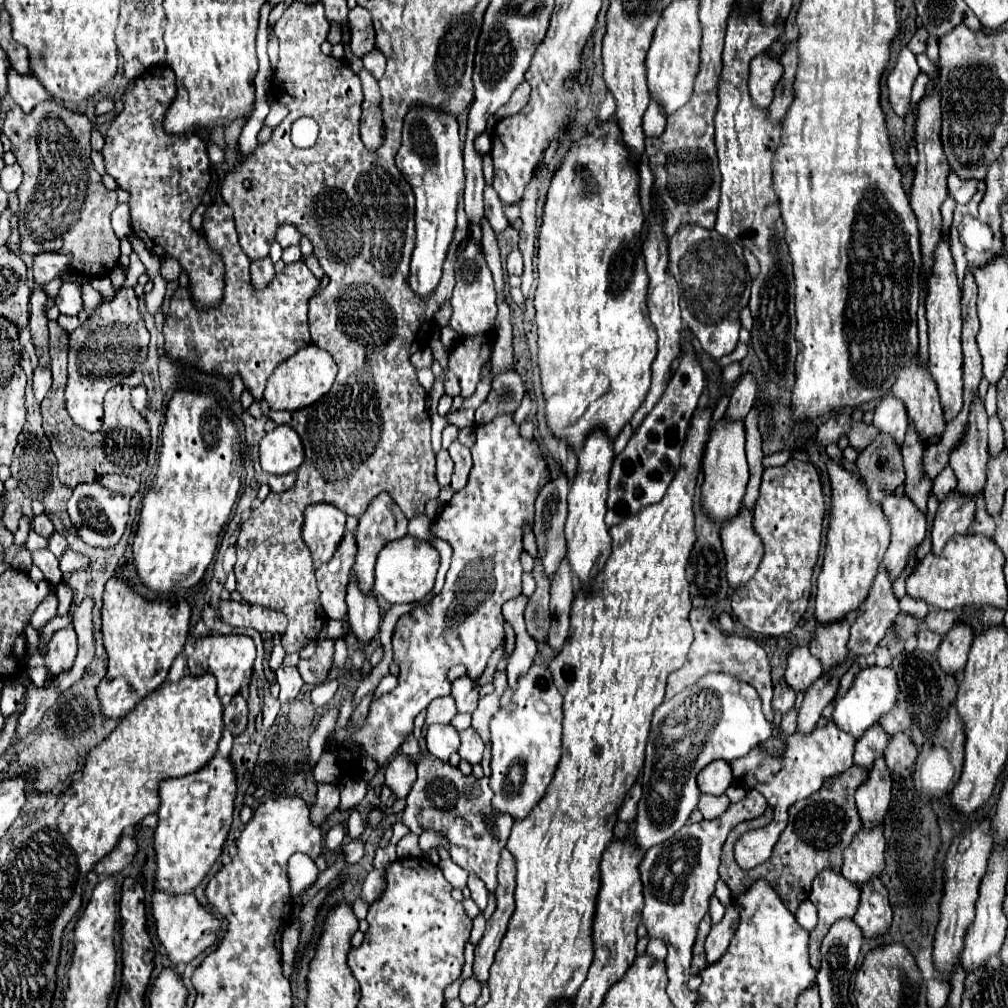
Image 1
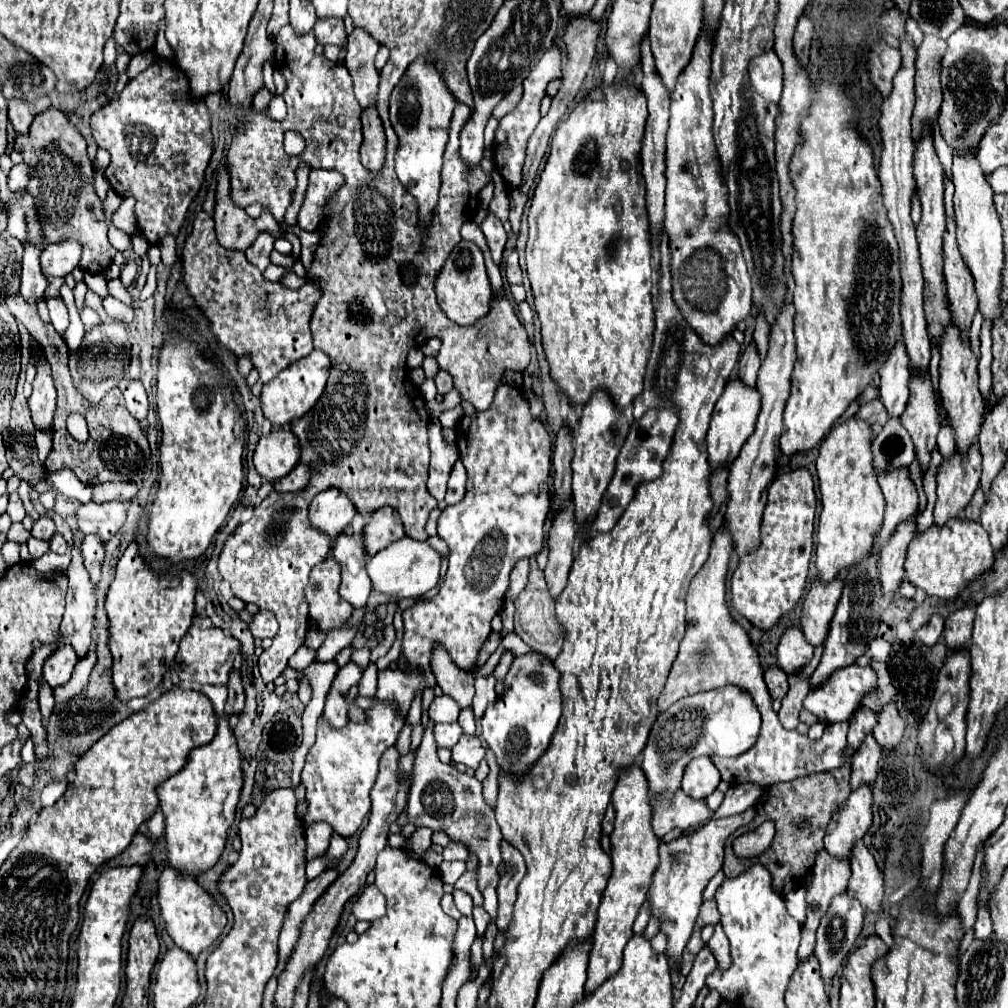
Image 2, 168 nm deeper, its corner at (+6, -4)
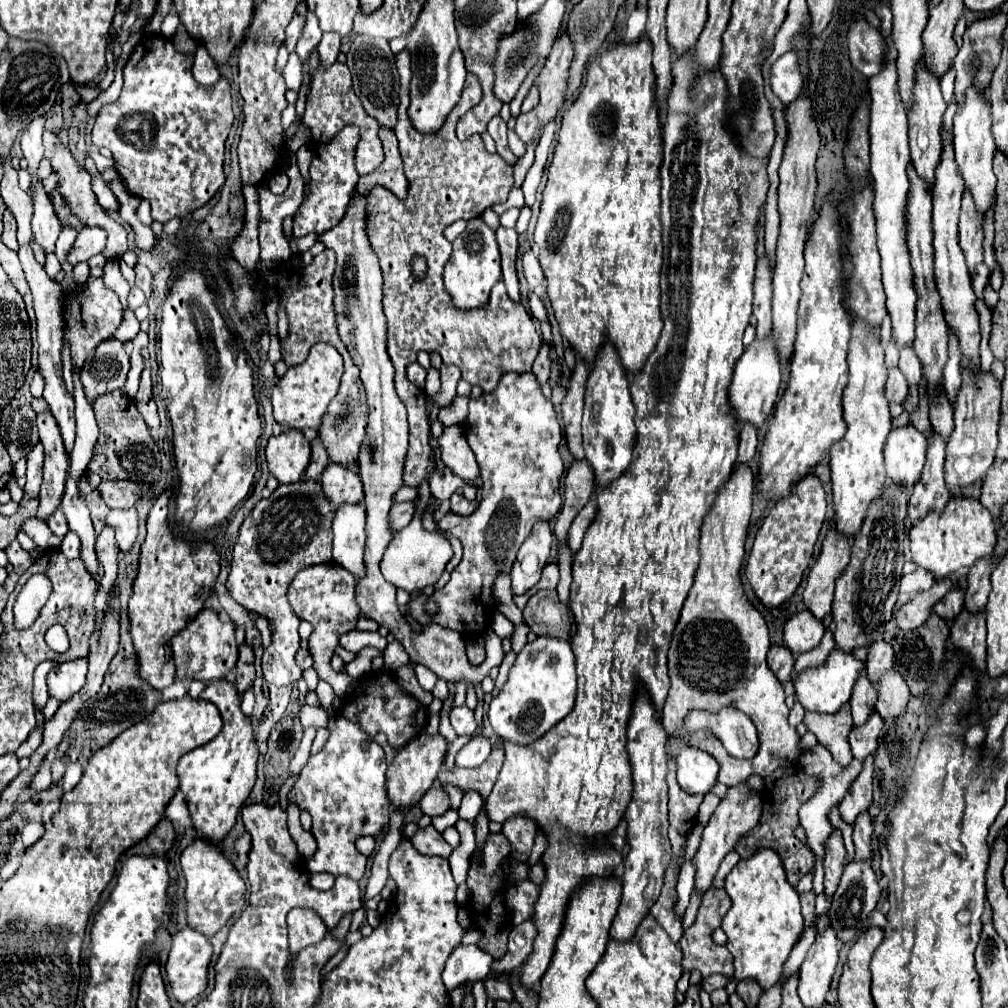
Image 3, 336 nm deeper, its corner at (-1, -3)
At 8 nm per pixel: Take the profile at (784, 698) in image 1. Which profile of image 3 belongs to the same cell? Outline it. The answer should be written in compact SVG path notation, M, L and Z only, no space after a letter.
M773 644L767 652L767 664L773 670L773 674L779 678L781 684L787 684L791 680L793 674L793 664L795 664L795 656L791 654L789 648Z

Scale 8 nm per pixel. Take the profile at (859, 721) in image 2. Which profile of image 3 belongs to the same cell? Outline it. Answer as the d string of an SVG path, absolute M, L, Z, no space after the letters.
M861 672L859 678L857 678L857 684L853 686L853 694L851 694L851 700L849 700L855 726L865 724L865 720L869 718L869 712L875 710L875 702L877 702L877 690L869 682L867 674Z

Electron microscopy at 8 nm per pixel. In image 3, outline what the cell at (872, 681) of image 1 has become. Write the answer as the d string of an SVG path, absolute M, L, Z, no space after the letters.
M835 648L835 652L829 652L827 660L819 664L817 668L805 668L801 674L793 676L793 686L795 686L795 698L801 702L805 710L811 712L827 712L833 714L837 712L843 704L849 702L851 688L857 682L859 672L865 668L863 662L853 658L849 652L843 652Z

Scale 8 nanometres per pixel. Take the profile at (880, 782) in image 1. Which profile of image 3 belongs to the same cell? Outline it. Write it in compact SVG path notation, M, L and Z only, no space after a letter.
M871 712L869 720L863 726L855 726L849 732L849 744L851 744L851 752L855 758L865 760L867 754L873 754L877 750L881 728L883 728L881 716L877 712Z

